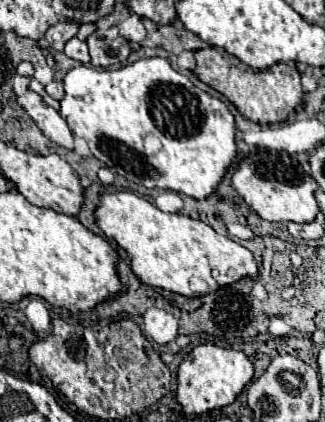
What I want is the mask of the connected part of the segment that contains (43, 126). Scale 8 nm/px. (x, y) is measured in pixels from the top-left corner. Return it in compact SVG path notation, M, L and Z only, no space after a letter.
M29 89L25 95L17 97L17 101L51 141L55 141L57 145L61 145L65 149L73 149L73 133L71 133L69 125L53 107L49 107L41 99L41 95L37 95L35 91Z

